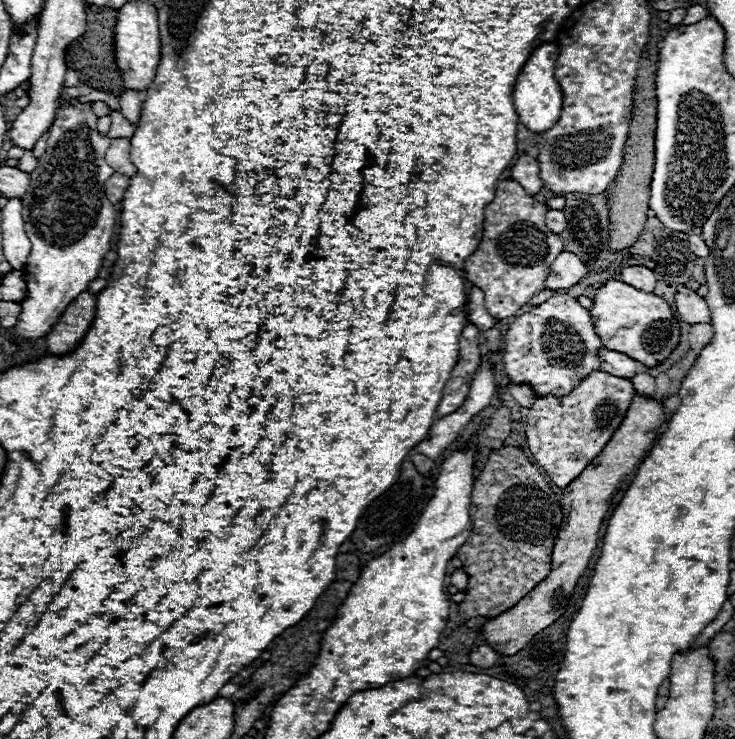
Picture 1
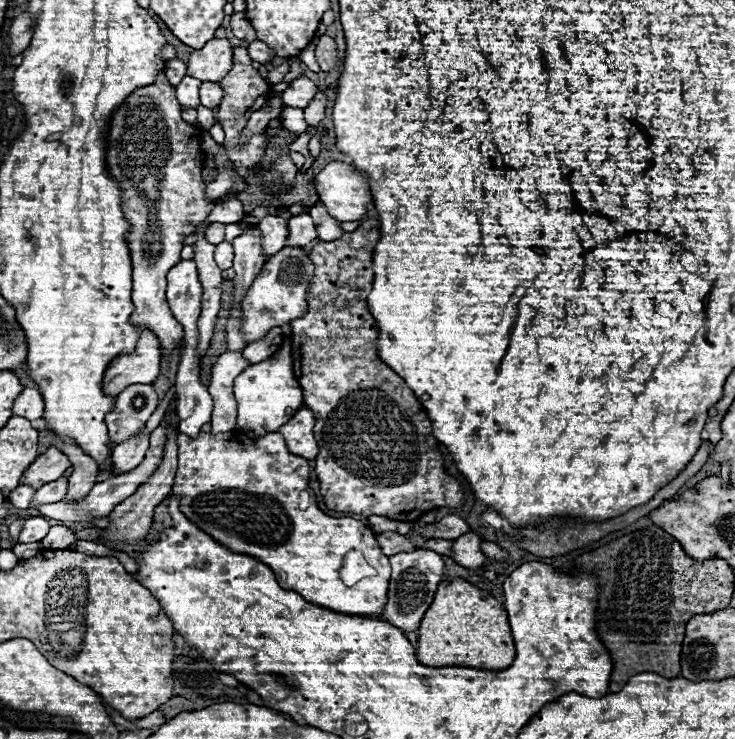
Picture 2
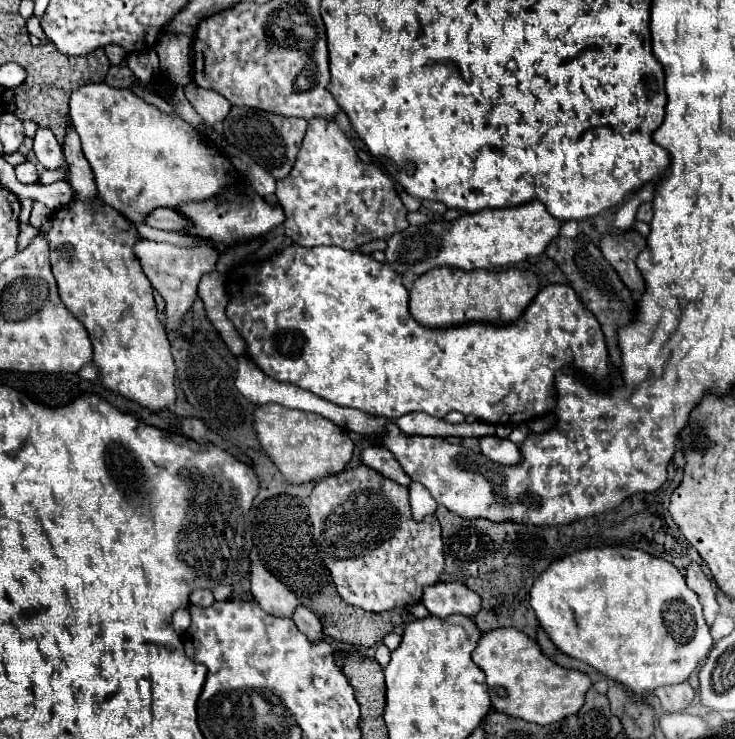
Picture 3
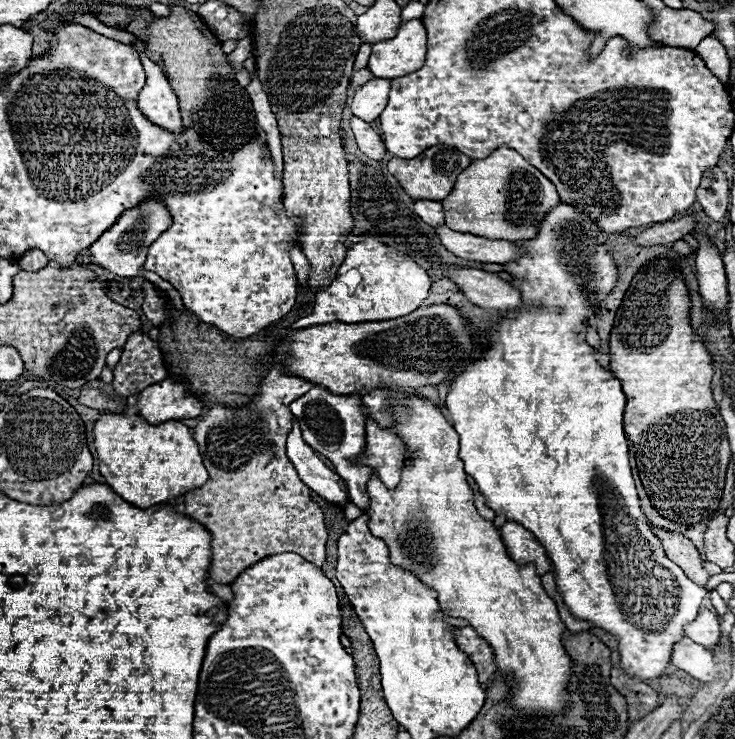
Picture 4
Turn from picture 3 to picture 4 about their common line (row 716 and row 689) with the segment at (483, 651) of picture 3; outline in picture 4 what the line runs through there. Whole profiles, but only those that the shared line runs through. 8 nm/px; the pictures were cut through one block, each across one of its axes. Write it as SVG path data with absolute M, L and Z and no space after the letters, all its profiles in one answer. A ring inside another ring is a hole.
M414 394L406 404L392 408L394 426L390 428L406 444L406 462L402 468L400 484L394 490L384 488L378 476L368 480L370 498L370 522L368 528L374 536L386 540L390 548L390 560L414 572L426 586L438 592L442 610L452 618L466 618L470 626L484 638L494 650L498 672L514 672L518 686L514 688L514 708L524 714L562 712L566 708L566 682L570 678L570 658L562 648L560 636L566 630L562 624L554 600L544 592L542 580L536 574L534 564L520 566L514 562L502 542L500 530L492 520L478 514L474 506L474 492L468 486L462 460L458 458L458 434L442 416L440 408L428 398Z

